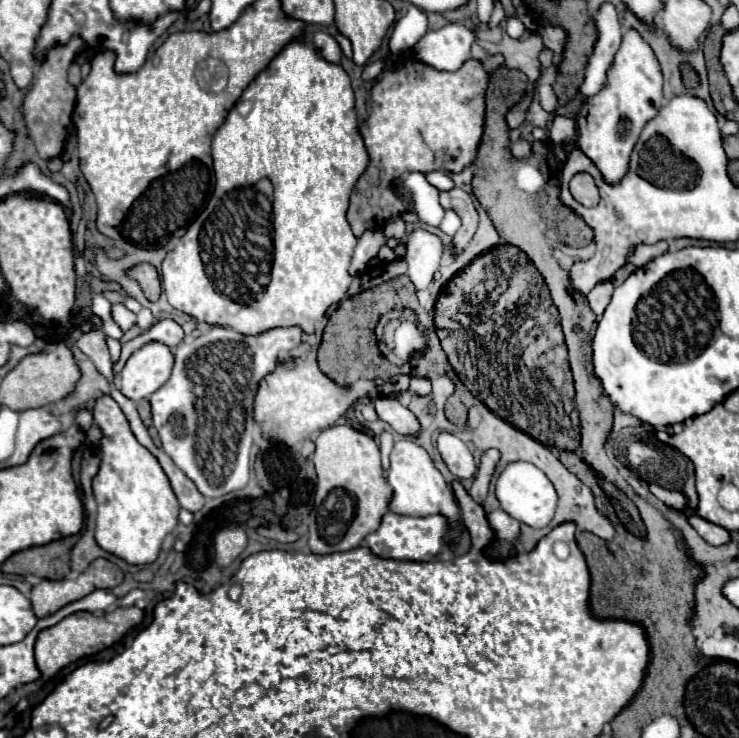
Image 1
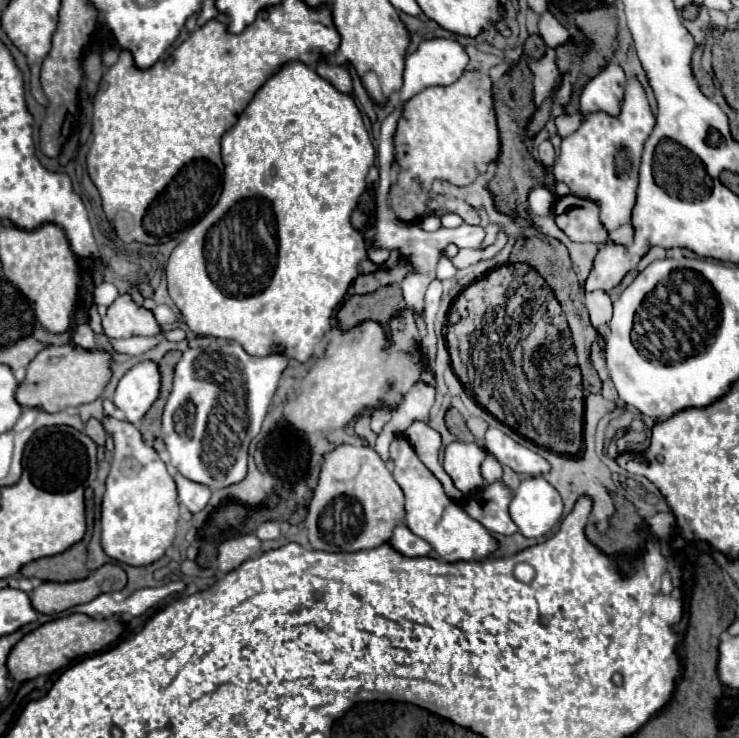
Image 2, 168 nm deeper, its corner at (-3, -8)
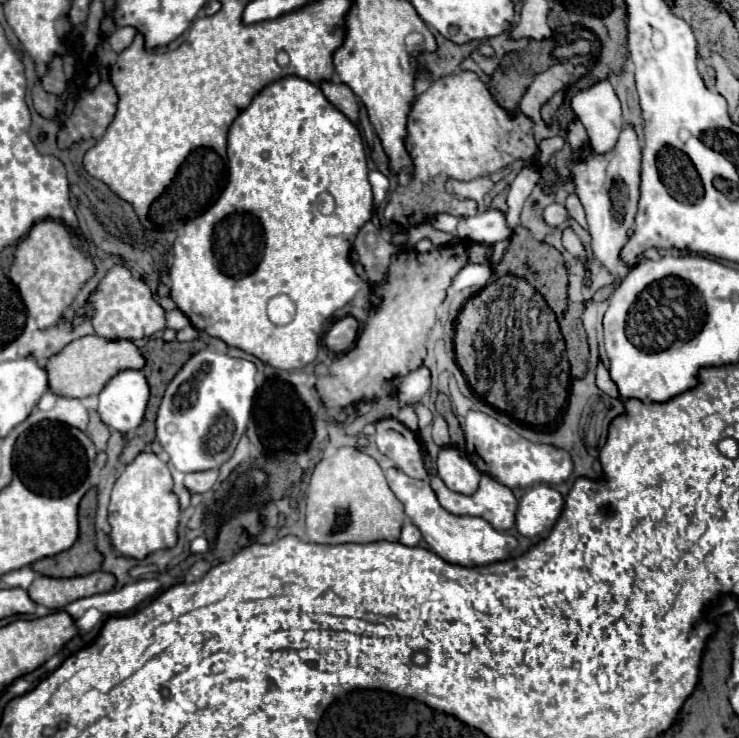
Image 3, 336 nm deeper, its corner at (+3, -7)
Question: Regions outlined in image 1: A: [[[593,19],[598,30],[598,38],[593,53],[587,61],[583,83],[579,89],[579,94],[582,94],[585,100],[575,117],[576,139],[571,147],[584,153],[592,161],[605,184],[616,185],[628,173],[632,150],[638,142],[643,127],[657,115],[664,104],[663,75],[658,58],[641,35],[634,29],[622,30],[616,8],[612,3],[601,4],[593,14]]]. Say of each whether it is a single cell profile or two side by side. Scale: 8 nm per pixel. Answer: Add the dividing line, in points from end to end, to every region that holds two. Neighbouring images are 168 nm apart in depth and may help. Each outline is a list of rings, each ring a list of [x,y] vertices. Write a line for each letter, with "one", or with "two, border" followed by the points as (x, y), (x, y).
A: two, border (624, 31), (607, 71), (606, 83), (592, 96), (585, 98)

